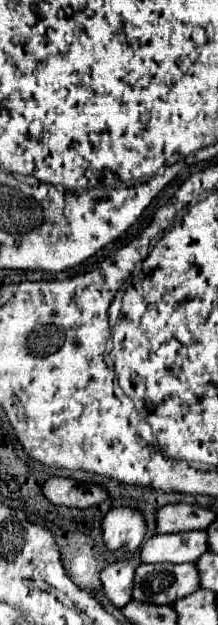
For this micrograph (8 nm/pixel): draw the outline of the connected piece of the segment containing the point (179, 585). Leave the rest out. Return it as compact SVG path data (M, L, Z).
M139 564L131 598L145 604L173 604L197 588L195 564Z

